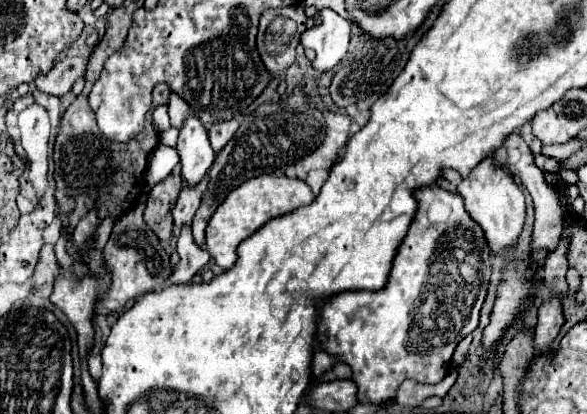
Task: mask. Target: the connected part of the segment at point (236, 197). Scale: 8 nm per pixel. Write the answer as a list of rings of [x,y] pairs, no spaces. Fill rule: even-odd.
[[[258,175],[234,191],[224,199],[224,203],[216,209],[212,219],[206,227],[206,251],[212,255],[216,265],[222,269],[230,269],[236,263],[236,247],[240,241],[256,233],[264,223],[270,219],[282,217],[286,213],[292,213],[298,207],[310,205],[314,201],[312,189],[300,181],[300,179],[288,179],[288,177],[276,177],[276,175]]]

